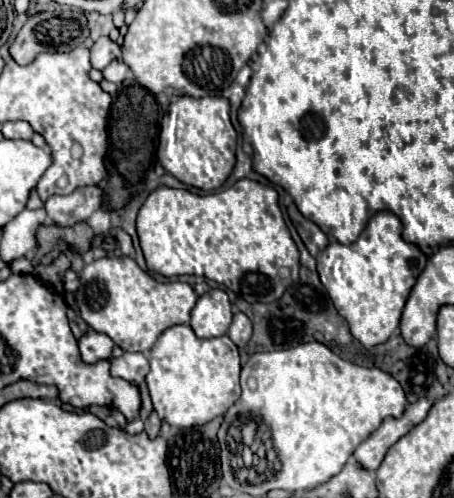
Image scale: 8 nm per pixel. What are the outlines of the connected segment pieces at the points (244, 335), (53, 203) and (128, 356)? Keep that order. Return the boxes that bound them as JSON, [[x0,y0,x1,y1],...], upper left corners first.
[[228,313,252,349],[44,187,102,227],[112,353,148,385]]

